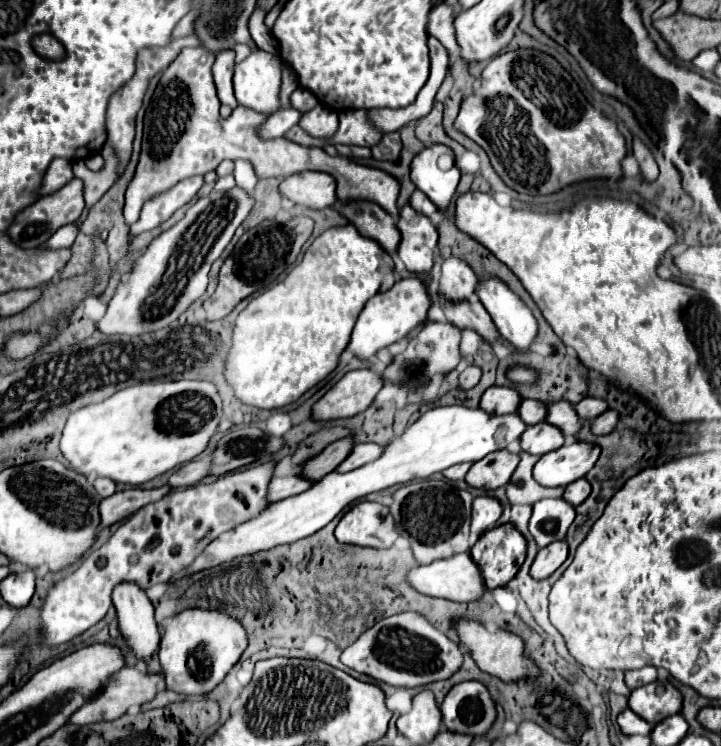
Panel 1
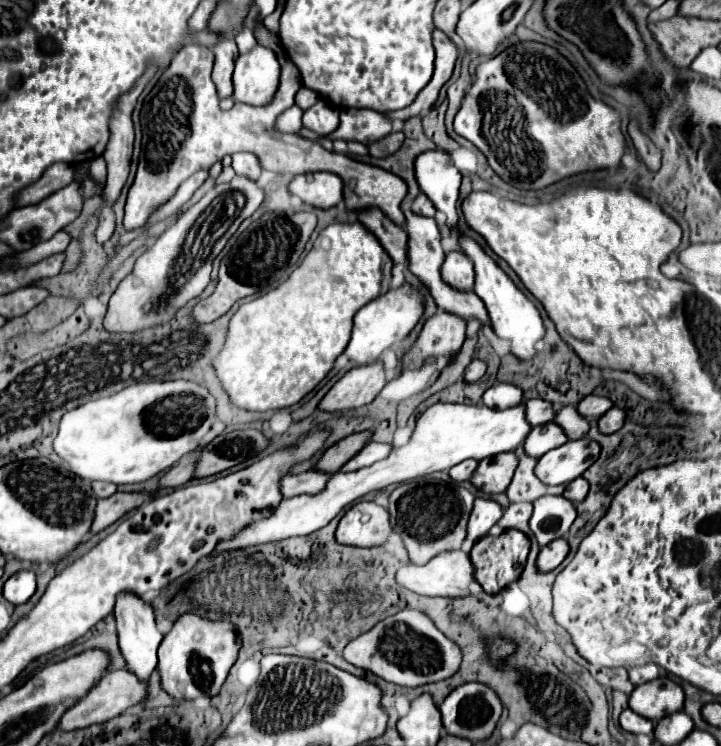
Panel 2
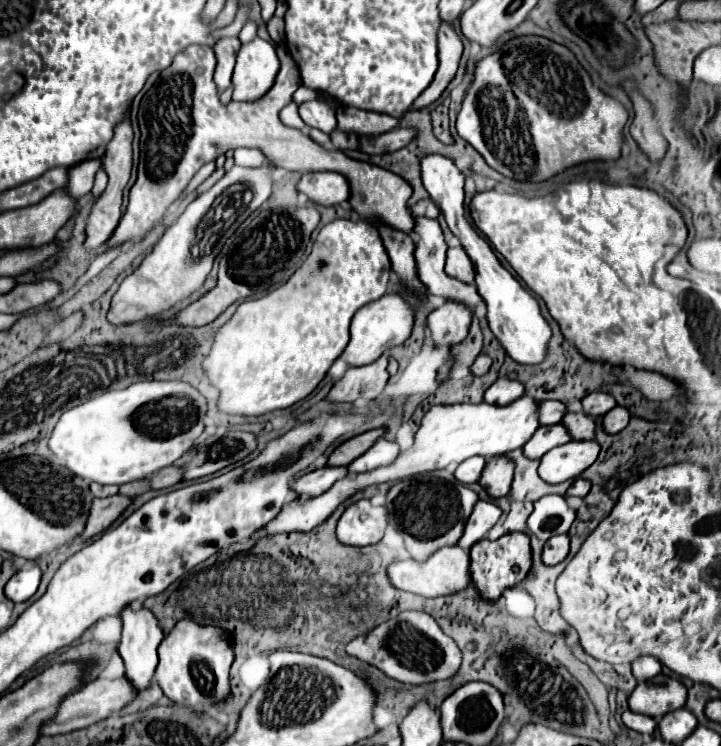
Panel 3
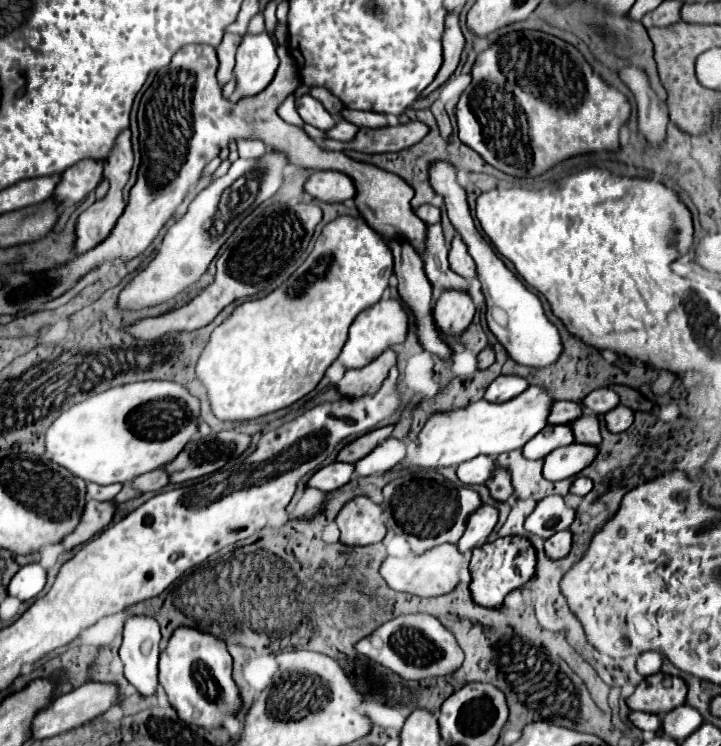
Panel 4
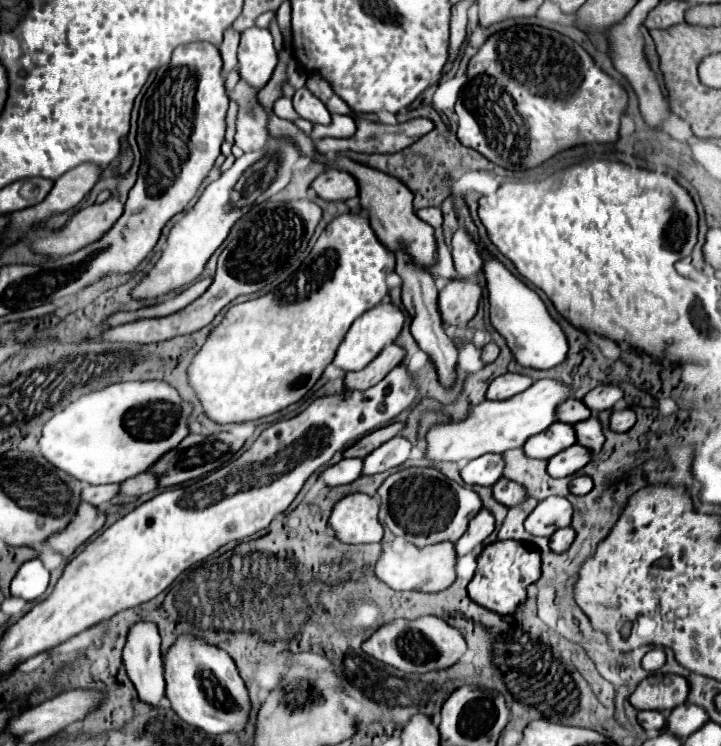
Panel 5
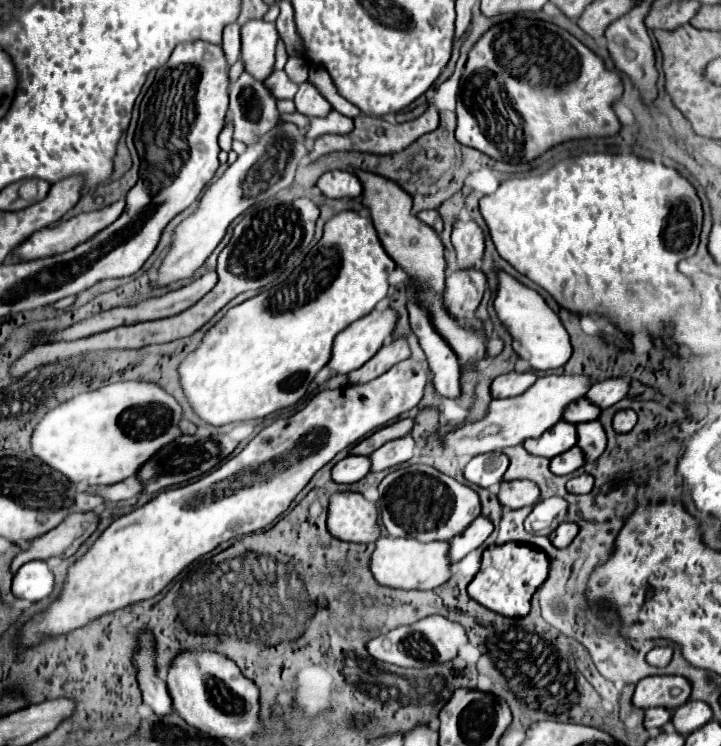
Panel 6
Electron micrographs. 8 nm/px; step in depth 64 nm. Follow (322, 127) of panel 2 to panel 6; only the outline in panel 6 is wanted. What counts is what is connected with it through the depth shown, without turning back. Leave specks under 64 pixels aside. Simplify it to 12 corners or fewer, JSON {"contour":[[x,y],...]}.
{"contour":[[310,82],[300,84],[294,104],[300,114],[324,118],[330,104]]}

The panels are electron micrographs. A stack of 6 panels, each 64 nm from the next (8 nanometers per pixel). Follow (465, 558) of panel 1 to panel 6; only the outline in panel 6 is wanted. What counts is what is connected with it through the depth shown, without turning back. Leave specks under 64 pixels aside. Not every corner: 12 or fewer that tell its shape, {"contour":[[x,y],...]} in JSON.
{"contour":[[380,538],[374,578],[434,590],[452,576],[448,542]]}

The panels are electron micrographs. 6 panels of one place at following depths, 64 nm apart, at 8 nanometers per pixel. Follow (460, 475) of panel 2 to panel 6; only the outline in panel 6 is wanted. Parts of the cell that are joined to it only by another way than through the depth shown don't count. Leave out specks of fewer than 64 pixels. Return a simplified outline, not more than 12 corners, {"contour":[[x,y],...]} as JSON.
{"contour":[[502,452],[474,456],[464,478],[476,486],[498,484],[508,468]]}

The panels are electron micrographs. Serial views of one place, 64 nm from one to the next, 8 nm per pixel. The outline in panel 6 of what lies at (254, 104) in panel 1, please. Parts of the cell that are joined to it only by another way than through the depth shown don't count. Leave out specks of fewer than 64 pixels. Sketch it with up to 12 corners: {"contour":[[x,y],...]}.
{"contour":[[272,22],[242,26],[244,72],[264,82],[274,70]]}

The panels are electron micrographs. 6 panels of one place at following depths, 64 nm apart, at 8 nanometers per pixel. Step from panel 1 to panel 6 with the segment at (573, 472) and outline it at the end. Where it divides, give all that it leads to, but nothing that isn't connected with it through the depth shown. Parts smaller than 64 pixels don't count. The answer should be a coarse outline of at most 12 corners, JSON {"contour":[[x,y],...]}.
{"contour":[[578,446],[554,456],[550,470],[556,476],[576,472],[586,464]]}

